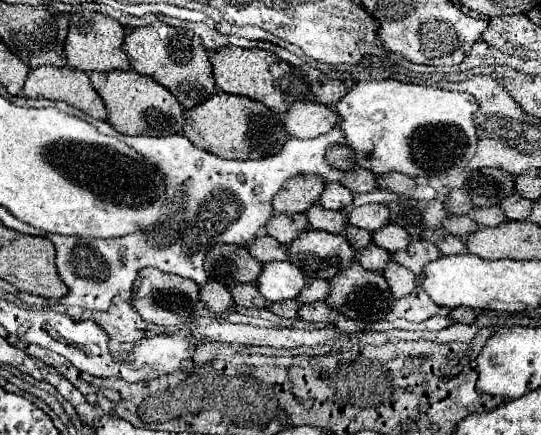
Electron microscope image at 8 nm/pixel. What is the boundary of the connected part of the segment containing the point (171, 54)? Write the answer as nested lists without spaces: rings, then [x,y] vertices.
[[[153,22],[149,26],[133,28],[125,36],[123,48],[137,72],[153,78],[155,82],[161,82],[161,86],[165,86],[173,96],[211,96],[215,92],[207,50],[193,30]]]

